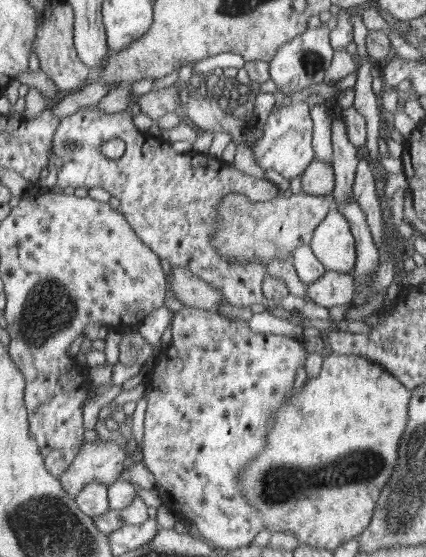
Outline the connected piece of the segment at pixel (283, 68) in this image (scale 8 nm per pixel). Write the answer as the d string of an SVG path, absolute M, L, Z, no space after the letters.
M326 22L319 27L308 28L305 33L285 43L273 54L269 64L269 75L279 91L283 94L293 94L308 87L312 83L321 83L325 79L326 69L332 62L334 50L331 43L331 33Z

